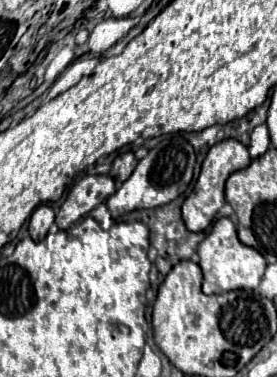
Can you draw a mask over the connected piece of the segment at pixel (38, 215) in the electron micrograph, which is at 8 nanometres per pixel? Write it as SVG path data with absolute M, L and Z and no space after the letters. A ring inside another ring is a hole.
M40 205L30 217L30 227L28 227L30 237L34 241L42 241L48 235L52 223L54 223L54 209L48 205Z

